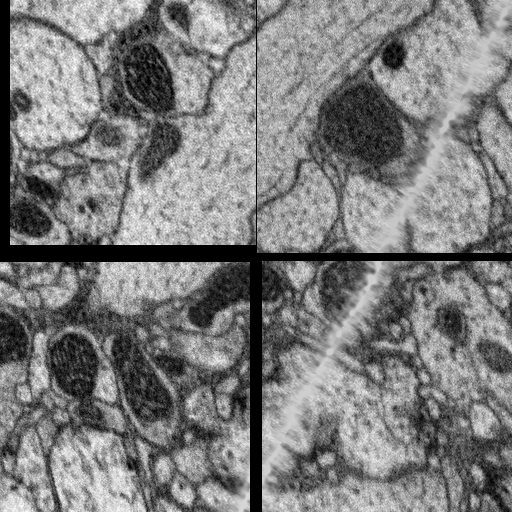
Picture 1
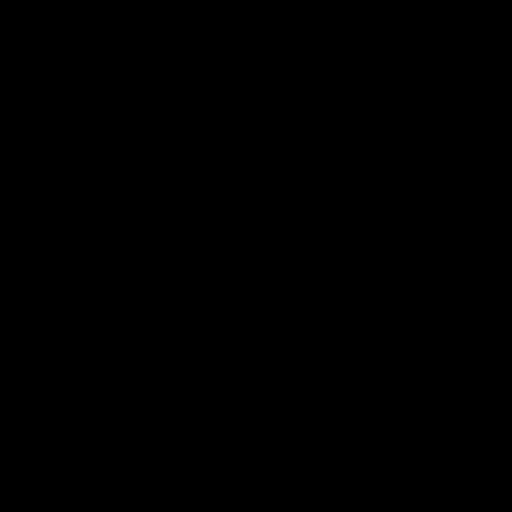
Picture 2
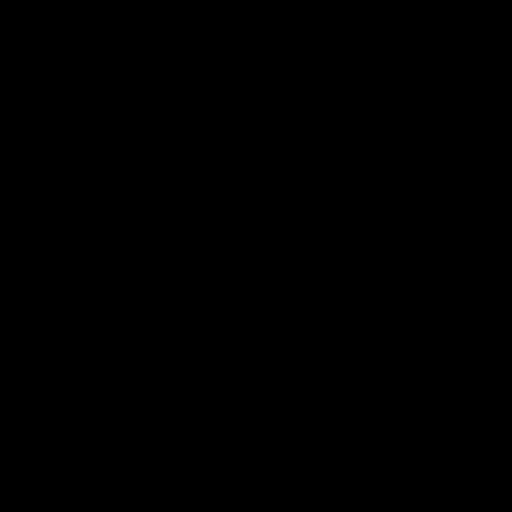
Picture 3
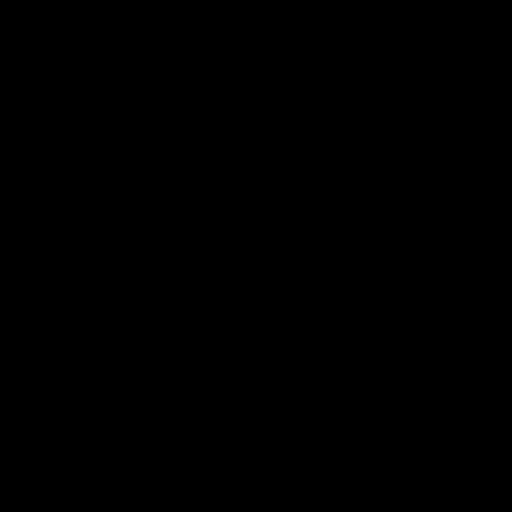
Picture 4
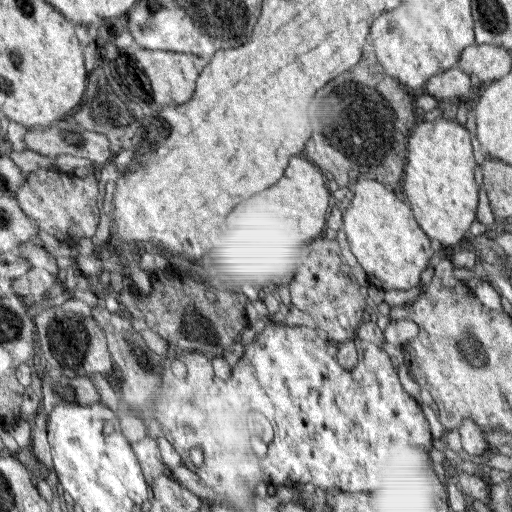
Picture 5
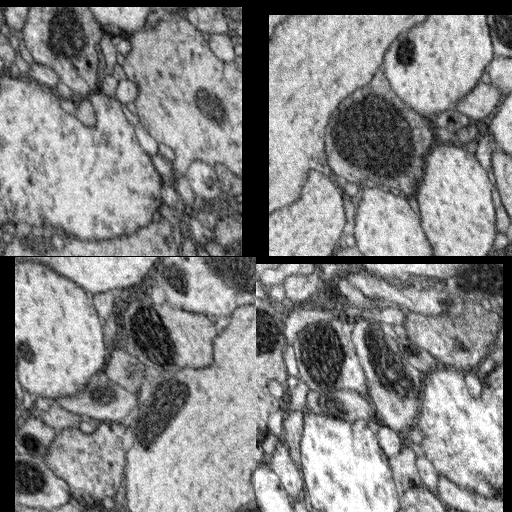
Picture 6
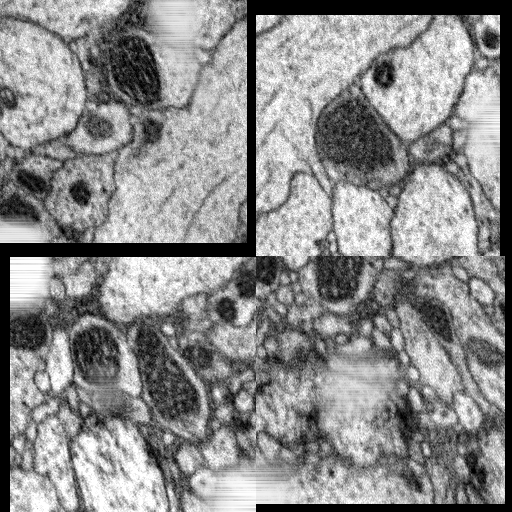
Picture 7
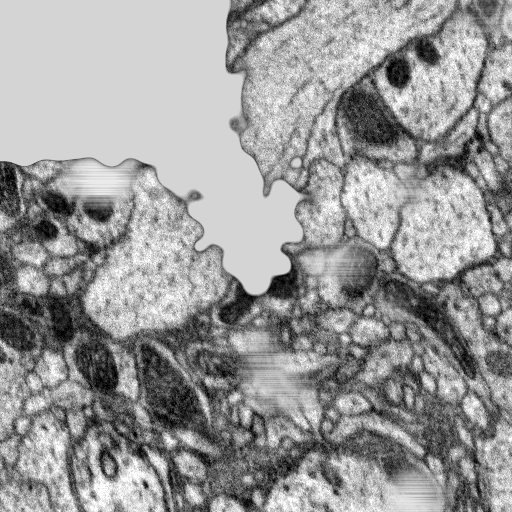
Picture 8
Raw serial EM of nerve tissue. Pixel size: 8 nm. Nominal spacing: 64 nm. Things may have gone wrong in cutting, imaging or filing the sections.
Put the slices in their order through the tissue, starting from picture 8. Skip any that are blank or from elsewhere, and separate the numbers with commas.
8, 7, 1, 6, 5

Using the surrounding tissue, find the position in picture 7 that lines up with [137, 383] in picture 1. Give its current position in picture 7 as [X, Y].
[156, 371]

